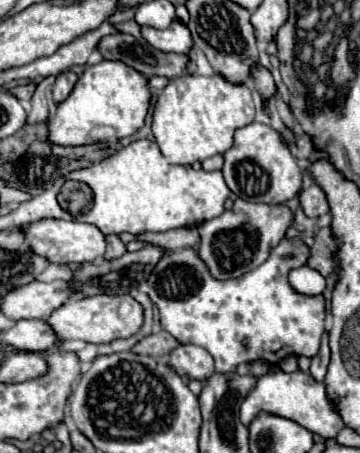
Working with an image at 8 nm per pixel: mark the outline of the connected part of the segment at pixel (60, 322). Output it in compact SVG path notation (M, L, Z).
M73 293L60 308L56 308L46 324L52 328L54 336L64 340L84 340L84 342L110 342L116 338L126 338L138 332L142 326L142 306L128 294L99 294L86 297Z

